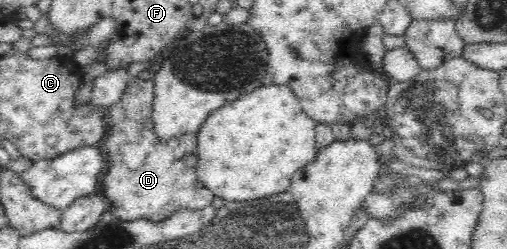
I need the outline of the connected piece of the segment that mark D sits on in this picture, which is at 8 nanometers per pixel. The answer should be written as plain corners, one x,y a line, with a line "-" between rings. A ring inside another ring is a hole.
133,78
123,98
106,110
107,132
102,143
105,146
101,148
107,152
109,161
108,172
104,176
103,196
107,200
110,213
124,222
147,218
149,222
159,223
181,210
196,210
212,206
215,199
213,192
207,190
197,178
197,135
184,134
165,142
157,138
152,119
153,86
153,79

